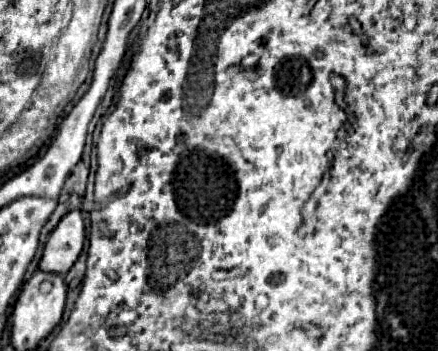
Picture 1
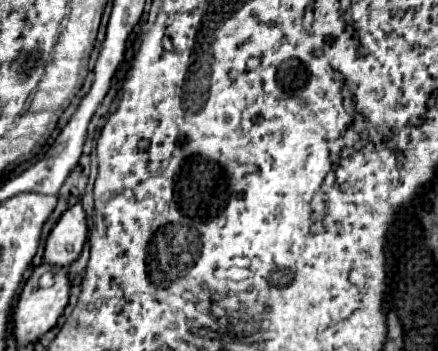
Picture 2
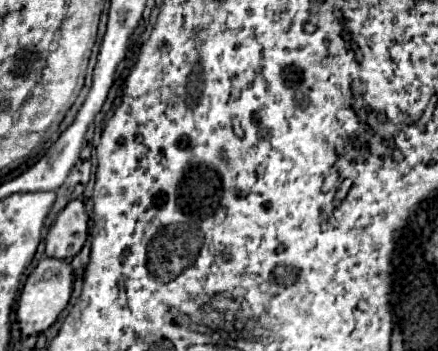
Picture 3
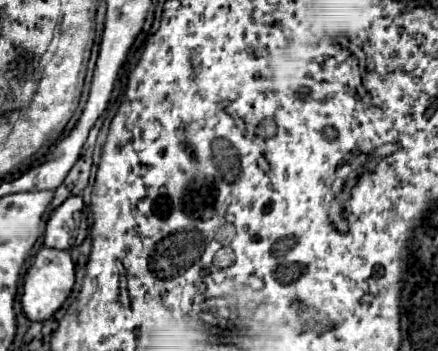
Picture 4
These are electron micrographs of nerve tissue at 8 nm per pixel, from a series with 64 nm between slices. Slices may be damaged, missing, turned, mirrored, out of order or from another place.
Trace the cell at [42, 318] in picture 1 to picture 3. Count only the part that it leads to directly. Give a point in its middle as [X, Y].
[43, 299]

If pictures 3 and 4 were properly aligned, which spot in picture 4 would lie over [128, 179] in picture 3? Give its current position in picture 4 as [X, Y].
[128, 183]

